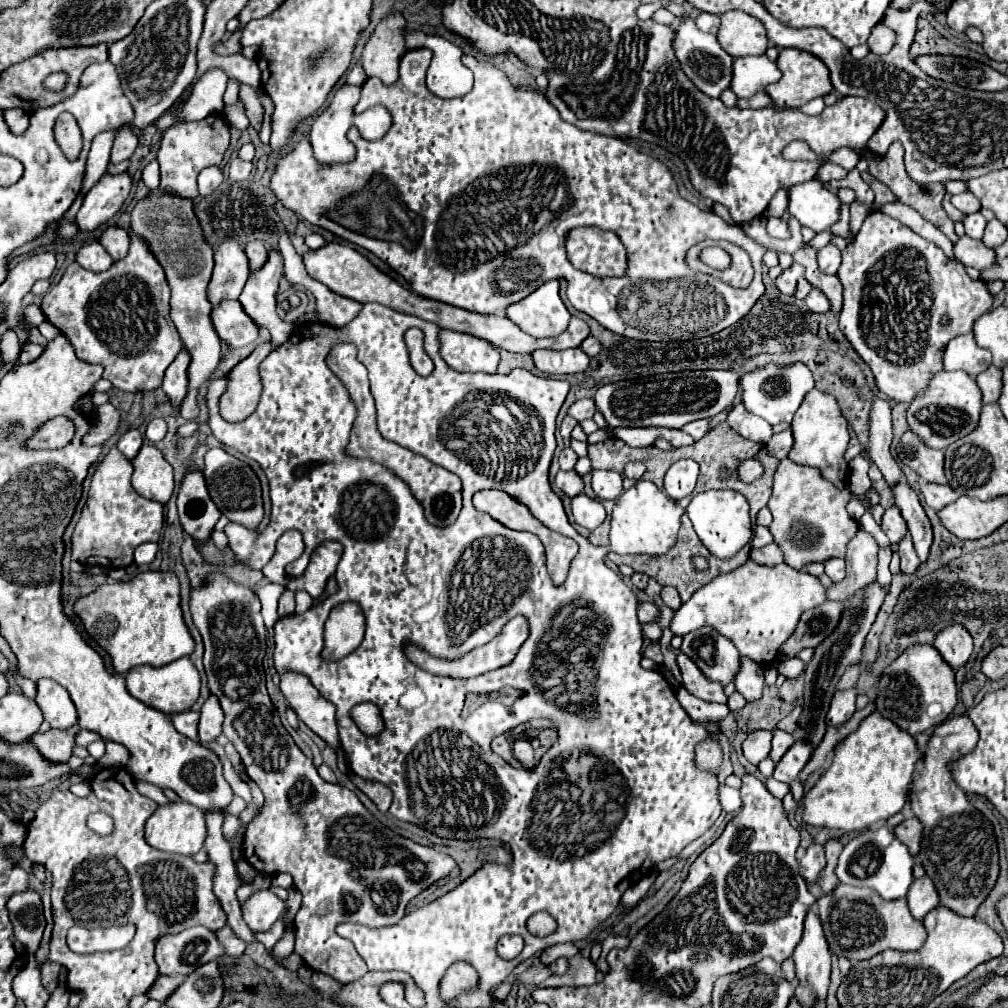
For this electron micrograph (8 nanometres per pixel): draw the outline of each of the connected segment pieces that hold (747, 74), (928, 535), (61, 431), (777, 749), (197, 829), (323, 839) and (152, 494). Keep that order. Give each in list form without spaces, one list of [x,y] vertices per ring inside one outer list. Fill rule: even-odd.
[[[766,54],[762,56],[746,56],[734,60],[734,78],[732,92],[738,98],[752,98],[756,92],[764,90],[768,84],[778,82],[782,72],[776,62],[772,62]]]
[[[896,484],[892,488],[892,492],[894,492],[896,506],[900,508],[900,512],[908,524],[908,530],[910,530],[910,536],[914,542],[914,550],[916,550],[920,562],[926,562],[928,554],[930,554],[930,546],[932,546],[932,524],[918,500],[918,494],[906,484]]]
[[[66,416],[48,420],[34,438],[28,440],[28,448],[64,448],[74,436],[74,424]]]
[[[774,730],[770,758],[772,758],[774,762],[778,762],[792,744],[794,744],[794,736],[792,736],[792,734],[788,734],[788,732],[784,732],[784,730]]]
[[[186,802],[158,806],[146,820],[144,838],[156,850],[194,856],[206,840],[202,810]]]
[[[210,572],[206,582],[200,588],[192,590],[190,610],[194,616],[194,624],[204,638],[204,668],[210,694],[220,700],[220,706],[224,710],[224,736],[230,738],[242,758],[246,774],[258,784],[266,798],[264,808],[252,818],[246,828],[242,854],[260,874],[292,874],[294,886],[302,894],[302,906],[294,916],[294,950],[304,958],[310,968],[330,974],[342,984],[350,984],[368,973],[368,967],[354,944],[334,932],[336,924],[362,922],[372,928],[396,924],[404,916],[406,904],[424,888],[450,874],[456,868],[456,862],[448,854],[438,852],[432,846],[416,844],[392,832],[364,808],[354,792],[338,784],[328,784],[318,776],[312,760],[302,754],[302,750],[294,744],[292,736],[282,726],[280,716],[266,692],[266,674],[262,668],[262,658],[266,652],[264,620],[260,614],[260,600],[250,588],[240,586],[222,572]]]
[[[144,444],[132,464],[134,490],[148,500],[166,504],[174,492],[174,472],[172,466],[164,460],[162,452],[152,444]]]

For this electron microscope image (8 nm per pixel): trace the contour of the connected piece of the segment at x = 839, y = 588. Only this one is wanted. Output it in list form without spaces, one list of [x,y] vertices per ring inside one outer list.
[[[858,532],[848,542],[846,552],[846,572],[848,576],[842,582],[836,582],[828,588],[828,600],[848,600],[860,588],[866,588],[876,582],[876,564],[878,564],[878,544],[872,534]]]

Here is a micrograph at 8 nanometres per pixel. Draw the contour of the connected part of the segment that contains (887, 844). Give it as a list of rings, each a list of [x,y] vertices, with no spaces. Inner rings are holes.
[[[880,826],[878,830],[866,830],[852,838],[836,866],[836,876],[842,884],[850,886],[868,886],[876,890],[884,900],[896,900],[906,896],[910,884],[912,884],[912,866],[914,866],[914,856],[908,852],[908,848],[894,836],[894,832],[888,826]]]

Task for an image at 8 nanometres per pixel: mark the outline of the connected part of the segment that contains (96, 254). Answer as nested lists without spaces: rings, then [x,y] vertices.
[[[92,242],[92,244],[82,246],[78,256],[76,256],[76,262],[82,268],[92,270],[92,272],[102,272],[102,270],[108,270],[112,266],[112,258],[100,242]]]

